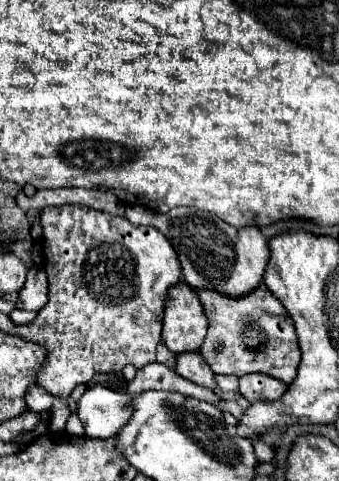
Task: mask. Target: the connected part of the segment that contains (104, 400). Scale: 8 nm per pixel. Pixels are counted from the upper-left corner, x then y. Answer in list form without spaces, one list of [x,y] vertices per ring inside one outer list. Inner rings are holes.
[[[102,385],[88,387],[78,401],[78,417],[88,437],[112,437],[122,425],[122,405],[130,401],[128,393],[112,391]]]

